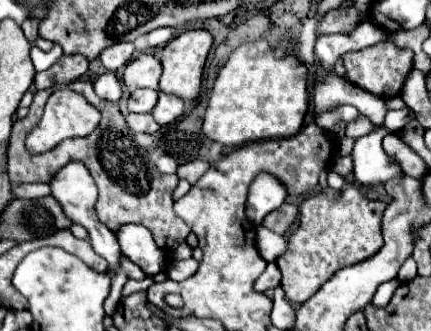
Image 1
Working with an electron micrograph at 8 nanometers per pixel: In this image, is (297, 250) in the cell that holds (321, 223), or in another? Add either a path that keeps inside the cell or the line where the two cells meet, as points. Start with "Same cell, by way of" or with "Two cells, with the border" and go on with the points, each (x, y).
Same cell, by way of (297, 246)

